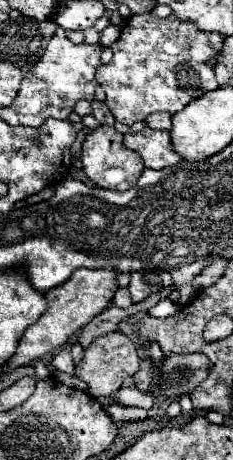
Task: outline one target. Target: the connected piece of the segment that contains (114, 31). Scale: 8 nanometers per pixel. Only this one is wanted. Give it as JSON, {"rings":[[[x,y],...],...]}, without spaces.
{"rings":[[[124,18],[122,24],[118,24],[118,26],[110,24],[110,26],[100,34],[100,44],[102,44],[102,46],[110,46],[110,44],[120,36],[120,32],[122,32],[122,28],[124,28],[126,22],[128,22],[128,18]]]}

